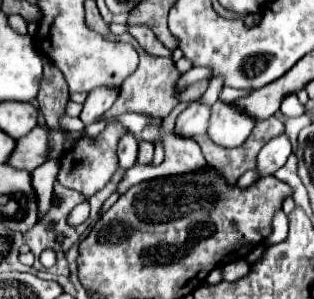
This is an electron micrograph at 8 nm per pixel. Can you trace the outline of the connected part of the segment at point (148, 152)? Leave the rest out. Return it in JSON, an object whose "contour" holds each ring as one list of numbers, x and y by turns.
{"contour":[[141,140,139,150,137,150,137,162,139,164,149,164,153,160,153,144]]}

